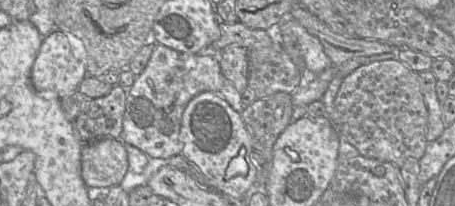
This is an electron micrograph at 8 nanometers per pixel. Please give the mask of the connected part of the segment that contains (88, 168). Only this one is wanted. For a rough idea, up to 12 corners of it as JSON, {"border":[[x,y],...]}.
{"border":[[119,140],[84,142],[87,187],[120,186],[127,151]]}

